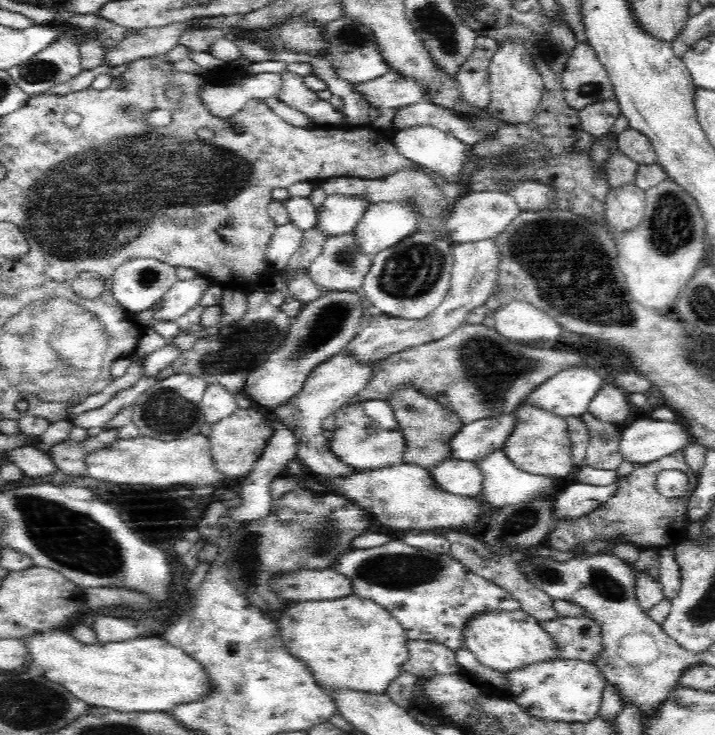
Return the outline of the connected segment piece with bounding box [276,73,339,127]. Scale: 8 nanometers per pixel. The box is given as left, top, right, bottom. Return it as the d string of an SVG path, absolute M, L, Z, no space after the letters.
M283 73L282 88L276 92L276 100L288 108L294 108L313 126L331 127L339 119L338 109L329 101L318 98L304 85L303 79Z

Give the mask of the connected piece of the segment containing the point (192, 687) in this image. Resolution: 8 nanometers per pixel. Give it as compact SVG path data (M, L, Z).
M63 628L28 639L32 644L34 662L44 668L48 678L66 686L76 697L86 701L90 706L101 706L125 713L170 713L180 706L190 706L207 702L215 693L216 681L208 673L207 666L202 665L192 655L178 646L173 646L160 638L138 638L106 644L106 646L84 646L72 636L62 634Z

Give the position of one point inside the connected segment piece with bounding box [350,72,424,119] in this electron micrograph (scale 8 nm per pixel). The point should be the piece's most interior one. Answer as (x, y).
(389, 92)

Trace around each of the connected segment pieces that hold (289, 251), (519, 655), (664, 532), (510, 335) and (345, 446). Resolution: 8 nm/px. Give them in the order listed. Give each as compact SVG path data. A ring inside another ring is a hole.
M289 219L279 224L268 246L270 262L279 270L288 267L290 257L300 248L305 230Z
M524 611L502 614L484 614L471 622L466 632L467 646L482 666L489 666L496 672L512 674L528 666L544 665L546 662L562 662L566 660L562 653L562 645L532 616Z
M684 453L674 457L664 457L652 464L640 464L628 480L622 482L622 494L604 509L573 523L558 523L548 535L546 543L560 547L574 554L573 559L582 561L595 557L616 557L620 546L632 546L640 550L666 550L688 539L688 527L692 523L689 516L691 494L696 491L699 476L688 463ZM662 470L681 470L689 477L688 494L678 500L665 498L656 489L656 476Z
M523 300L504 303L493 311L495 330L512 341L556 339L565 333L563 326L542 309Z
M368 400L362 404L346 405L333 416L336 417L336 429L330 440L331 447L343 463L363 472L376 472L405 463L406 437L390 403Z

